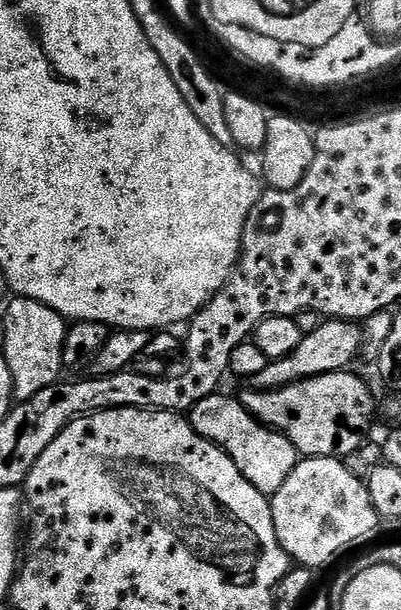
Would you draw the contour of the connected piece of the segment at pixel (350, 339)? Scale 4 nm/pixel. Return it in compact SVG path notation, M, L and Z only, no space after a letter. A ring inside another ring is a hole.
M324 320L311 333L304 333L297 349L276 361L268 361L265 371L253 379L256 389L280 389L310 377L320 377L326 373L338 373L346 370L347 365L359 353L363 337L359 334L360 326L349 321Z

